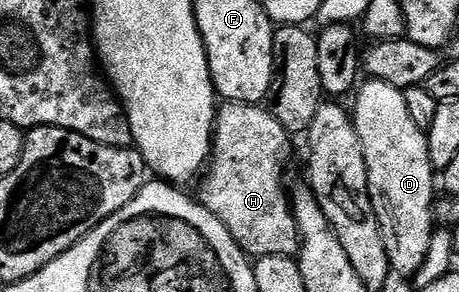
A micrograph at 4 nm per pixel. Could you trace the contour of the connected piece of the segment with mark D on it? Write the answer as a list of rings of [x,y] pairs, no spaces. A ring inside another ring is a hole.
[[[376,78],[364,81],[358,87],[354,98],[353,121],[357,136],[361,140],[361,152],[365,156],[367,165],[367,183],[373,212],[377,212],[381,240],[385,240],[385,256],[389,256],[389,264],[396,275],[414,276],[429,255],[430,240],[437,229],[435,220],[437,171],[435,165],[429,160],[426,133],[421,128],[417,128],[417,123],[410,118],[403,91],[393,88],[393,84],[385,84]]]

